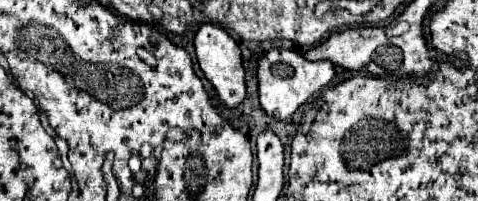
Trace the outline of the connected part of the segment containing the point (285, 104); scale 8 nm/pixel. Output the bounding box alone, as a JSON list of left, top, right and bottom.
[258,48,334,120]

